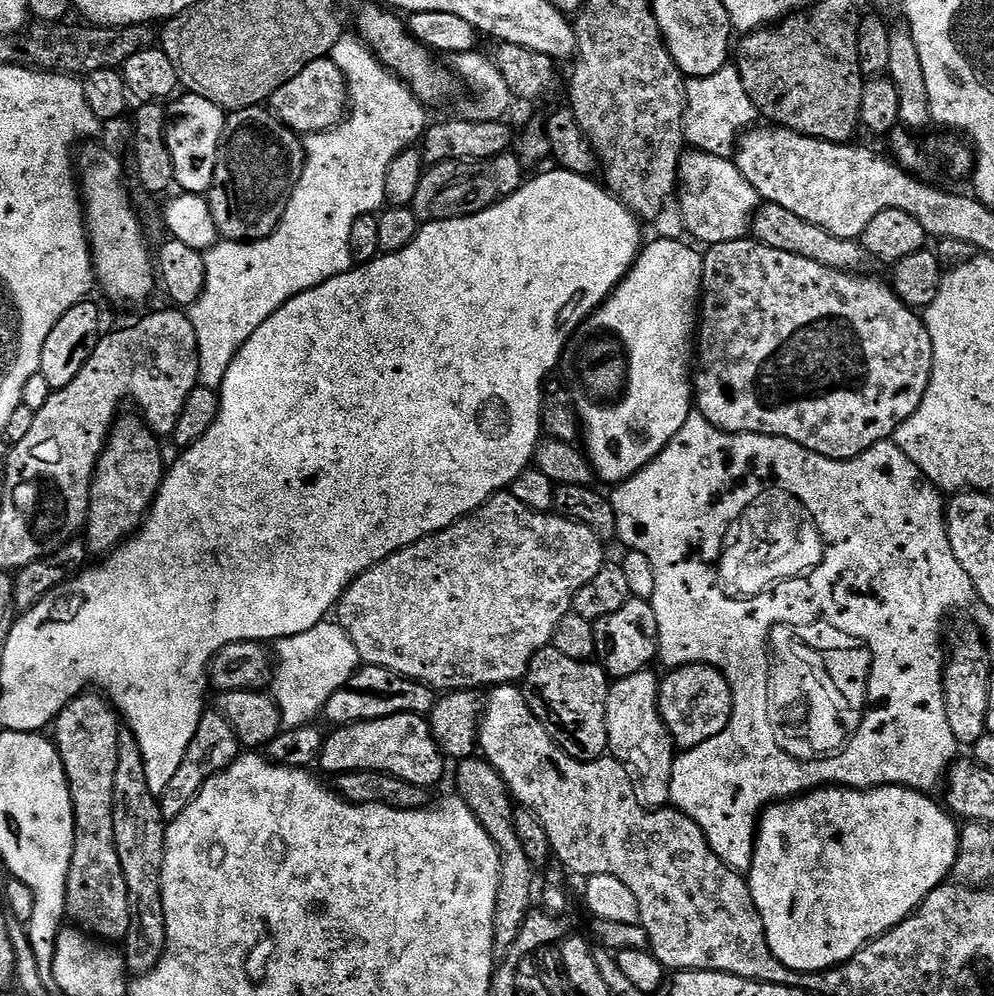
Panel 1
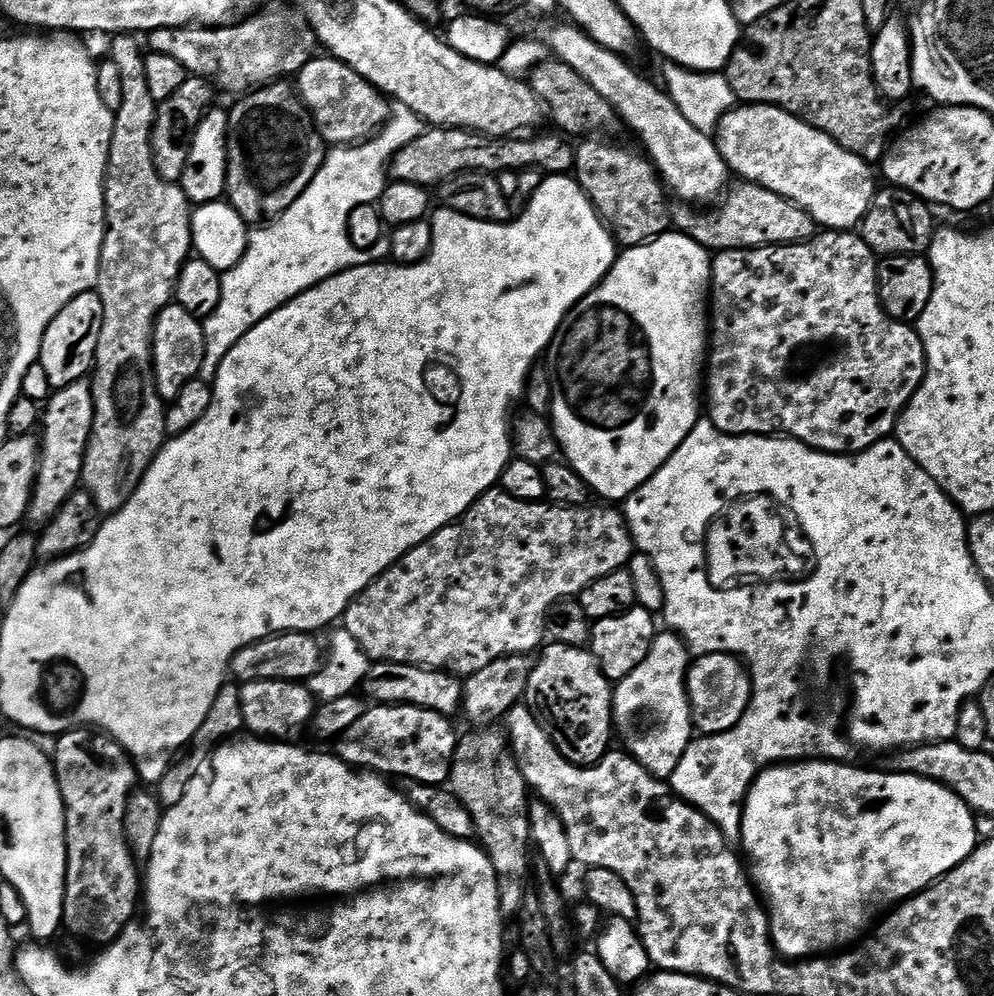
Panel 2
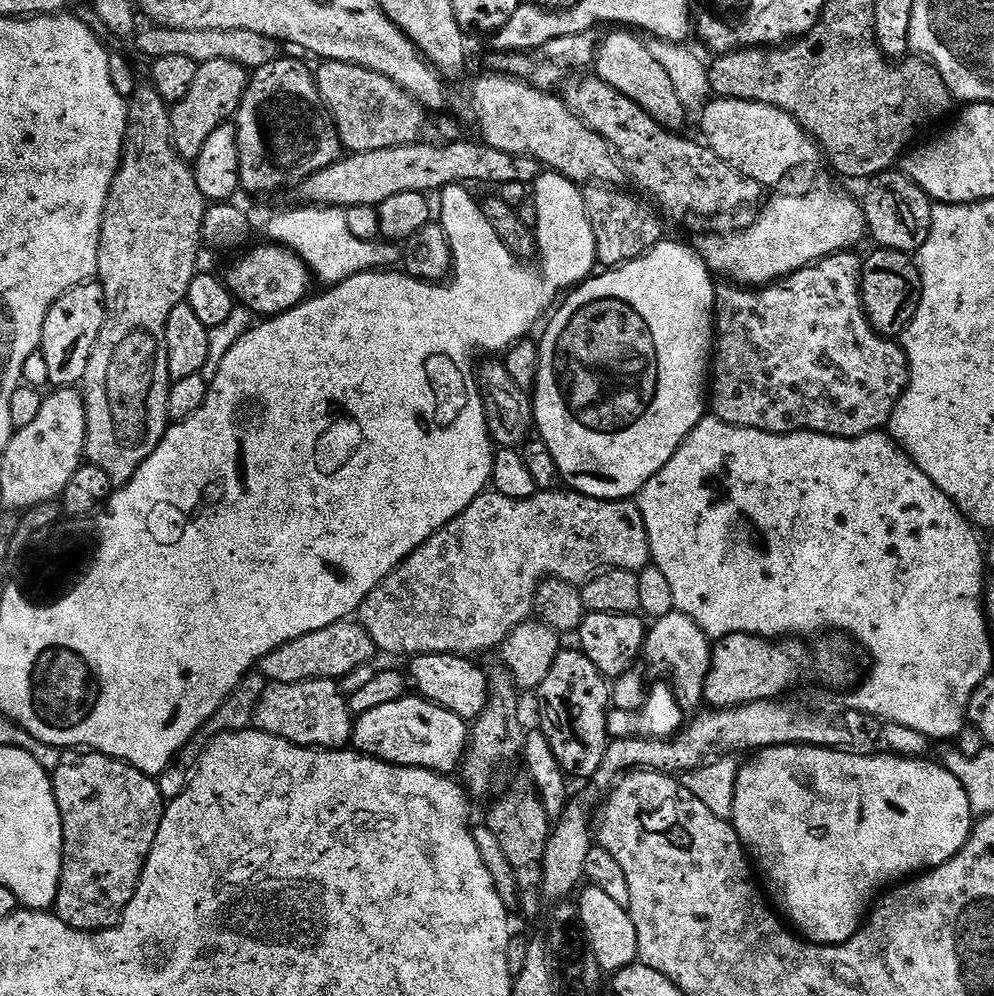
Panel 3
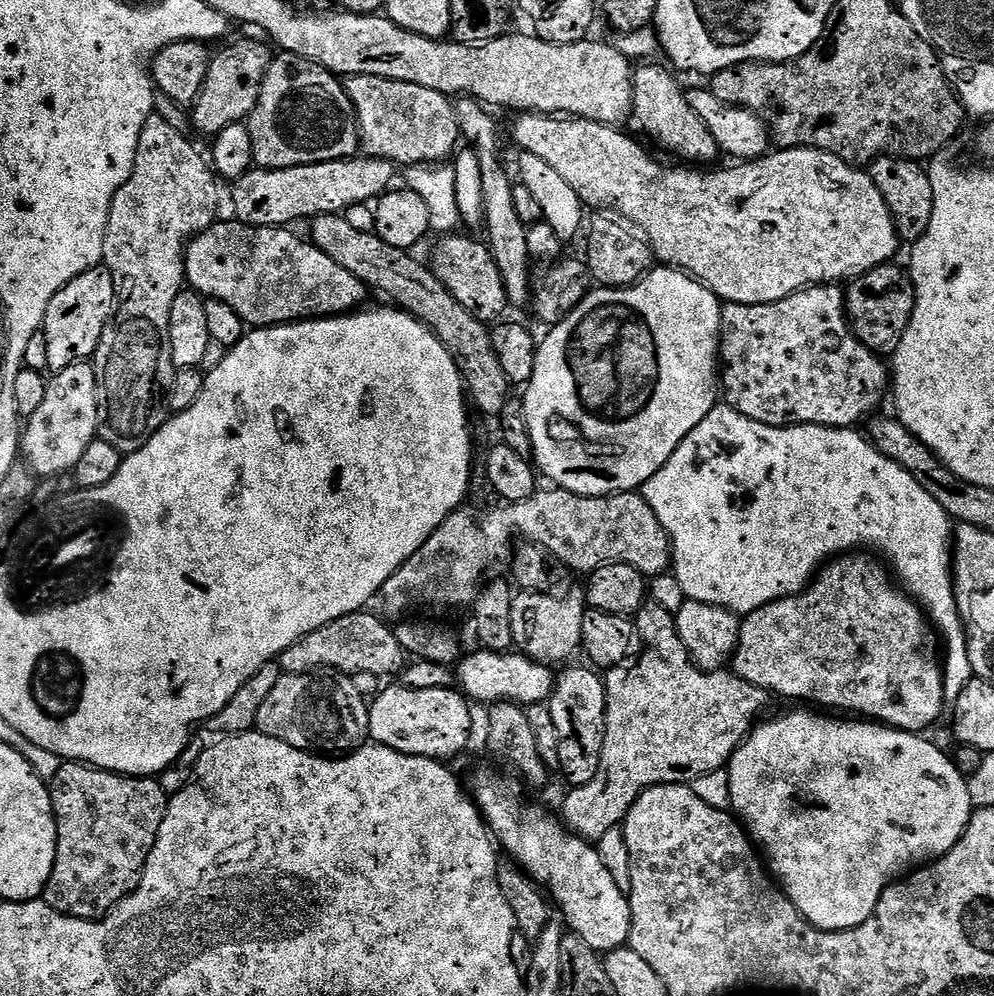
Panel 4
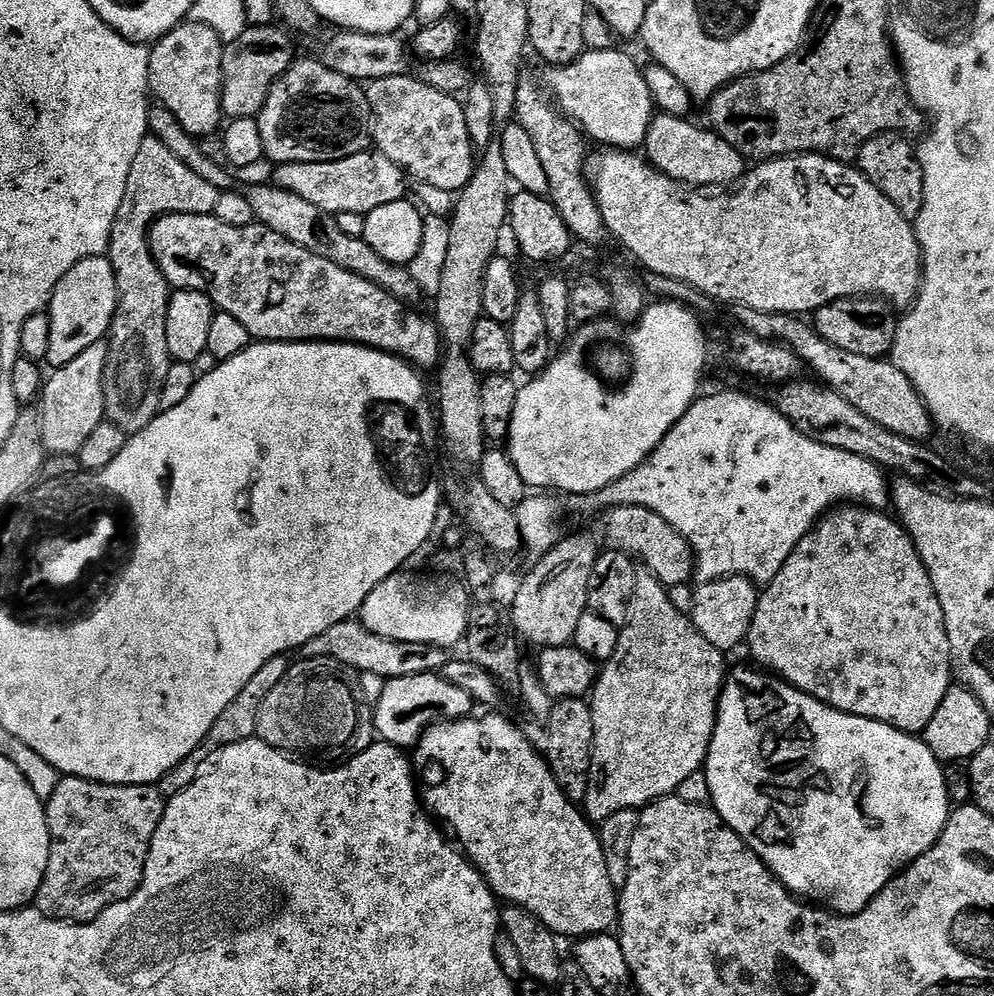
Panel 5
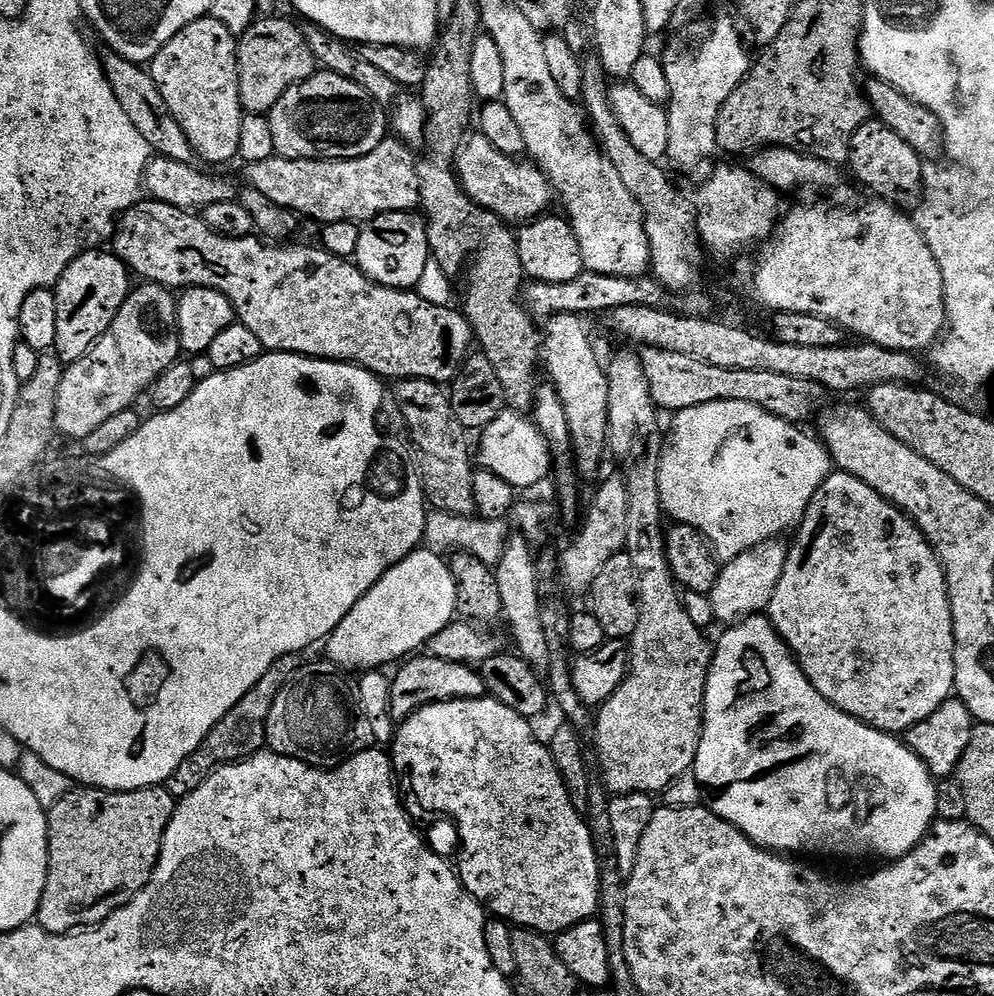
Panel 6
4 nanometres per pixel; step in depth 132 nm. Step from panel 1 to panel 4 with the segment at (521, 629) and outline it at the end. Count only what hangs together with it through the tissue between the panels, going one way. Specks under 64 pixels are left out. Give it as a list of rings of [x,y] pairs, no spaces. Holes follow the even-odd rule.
[[[552,486],[549,489],[549,492],[537,490],[530,498],[513,500],[500,506],[504,508],[492,508],[489,512],[482,513],[480,520],[464,512],[465,510],[453,512],[451,516],[445,518],[442,526],[434,530],[434,534],[430,534],[430,538],[426,538],[420,549],[384,583],[382,600],[384,596],[385,610],[392,616],[404,618],[408,616],[407,612],[416,612],[419,608],[465,607],[467,609],[472,606],[485,579],[484,571],[494,567],[504,555],[504,559],[509,555],[508,543],[512,540],[512,532],[516,536],[524,536],[520,538],[525,541],[540,544],[546,550],[550,550],[550,554],[560,559],[565,568],[573,573],[587,574],[602,567],[603,564],[634,566],[634,570],[638,570],[646,578],[660,576],[669,571],[670,566],[662,566],[662,556],[666,547],[662,544],[670,542],[662,542],[656,536],[658,530],[663,530],[663,527],[639,491],[613,492],[610,496],[579,496],[564,488]]]

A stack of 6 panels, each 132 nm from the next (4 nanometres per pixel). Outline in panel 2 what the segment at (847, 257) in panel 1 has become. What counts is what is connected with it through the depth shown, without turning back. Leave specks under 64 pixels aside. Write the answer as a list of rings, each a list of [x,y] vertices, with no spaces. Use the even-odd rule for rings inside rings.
[[[733,183],[719,204],[720,209],[713,216],[703,216],[699,212],[701,210],[699,207],[691,203],[677,203],[670,212],[671,223],[675,231],[694,238],[694,242],[698,242],[713,253],[728,252],[731,248],[802,244],[812,239],[818,232],[816,221],[810,218],[810,214],[806,214],[806,210],[757,184]]]

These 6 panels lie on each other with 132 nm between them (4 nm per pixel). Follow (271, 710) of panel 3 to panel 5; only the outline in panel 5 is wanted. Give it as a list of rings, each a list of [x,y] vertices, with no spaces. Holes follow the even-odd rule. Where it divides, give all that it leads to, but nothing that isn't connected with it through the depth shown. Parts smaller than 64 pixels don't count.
[[[293,663],[282,682],[266,694],[256,727],[259,739],[279,752],[328,766],[339,766],[353,760],[374,742],[374,728],[369,717],[367,720],[360,713],[360,704],[346,681],[327,672],[323,663],[303,663]]]

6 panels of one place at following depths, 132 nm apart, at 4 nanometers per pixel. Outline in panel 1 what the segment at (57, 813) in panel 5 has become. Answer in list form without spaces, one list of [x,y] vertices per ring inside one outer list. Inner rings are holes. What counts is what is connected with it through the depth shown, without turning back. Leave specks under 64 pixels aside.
[[[103,695],[76,696],[56,716],[54,743],[60,750],[60,761],[68,779],[74,810],[74,850],[66,886],[66,916],[75,927],[105,942],[123,942],[128,937],[132,915],[126,888],[126,874],[118,862],[118,846],[114,846],[114,774],[118,771],[118,738],[122,720]]]

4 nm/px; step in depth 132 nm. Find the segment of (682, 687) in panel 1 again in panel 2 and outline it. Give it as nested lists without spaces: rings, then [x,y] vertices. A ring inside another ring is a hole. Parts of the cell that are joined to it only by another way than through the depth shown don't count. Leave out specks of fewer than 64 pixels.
[[[725,652],[718,654],[706,654],[695,657],[688,665],[688,701],[692,707],[692,727],[701,737],[717,736],[734,726],[746,714],[752,697],[752,679],[748,676],[748,670],[741,661],[734,656],[727,656]]]

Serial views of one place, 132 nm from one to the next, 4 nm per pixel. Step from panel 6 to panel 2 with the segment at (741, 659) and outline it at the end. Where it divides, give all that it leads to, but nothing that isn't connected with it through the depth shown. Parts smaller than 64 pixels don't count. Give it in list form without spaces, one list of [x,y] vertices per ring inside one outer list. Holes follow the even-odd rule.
[[[801,760],[786,764],[774,764],[758,773],[755,782],[750,786],[748,797],[744,799],[739,843],[744,844],[745,853],[743,852],[743,855],[746,860],[746,855],[748,855],[747,863],[750,865],[751,879],[767,908],[768,926],[772,929],[772,945],[776,947],[776,951],[781,956],[792,962],[812,958],[817,954],[832,954],[837,950],[844,950],[855,945],[885,913],[895,908],[896,905],[904,903],[911,896],[925,892],[930,885],[941,880],[950,870],[957,868],[968,855],[976,850],[978,820],[972,809],[966,806],[966,802],[962,802],[962,798],[958,798],[958,794],[954,794],[949,788],[938,782],[914,774],[902,774],[887,770],[871,772],[868,768],[855,768],[854,765],[855,763],[852,762],[837,762],[835,760]]]

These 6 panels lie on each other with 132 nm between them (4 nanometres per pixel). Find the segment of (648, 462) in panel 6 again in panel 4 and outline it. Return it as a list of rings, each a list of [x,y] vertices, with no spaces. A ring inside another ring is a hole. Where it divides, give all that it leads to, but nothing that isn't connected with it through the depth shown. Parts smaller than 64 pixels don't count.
[[[646,602],[636,613],[633,627],[640,652],[632,668],[609,668],[604,680],[608,709],[604,711],[604,745],[598,762],[598,774],[594,774],[590,782],[573,787],[572,793],[564,800],[563,823],[569,832],[589,842],[599,842],[606,830],[621,827],[645,788],[652,788],[656,784],[688,784],[699,776],[721,771],[744,743],[745,736],[765,715],[763,712],[770,701],[770,694],[766,690],[746,682],[731,670],[703,672],[696,667],[676,632],[673,613],[658,604]]]

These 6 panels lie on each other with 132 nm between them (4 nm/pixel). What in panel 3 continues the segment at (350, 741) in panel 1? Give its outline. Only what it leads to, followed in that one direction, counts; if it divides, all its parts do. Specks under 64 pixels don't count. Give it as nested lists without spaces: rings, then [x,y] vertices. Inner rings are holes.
[[[407,694],[398,701],[386,702],[386,706],[378,706],[375,710],[355,717],[351,743],[363,755],[384,760],[387,764],[452,774],[452,771],[455,773],[461,767],[469,735],[469,725],[458,718],[458,714],[419,694]]]

